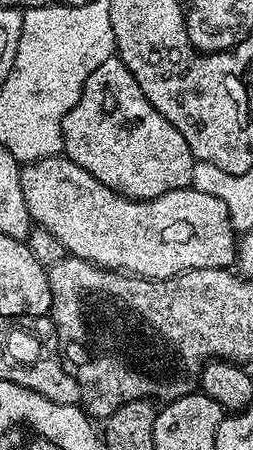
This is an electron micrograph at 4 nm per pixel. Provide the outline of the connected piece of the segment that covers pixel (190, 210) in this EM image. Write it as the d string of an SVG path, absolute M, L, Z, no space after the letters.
M63 155L28 163L20 170L19 176L32 224L51 233L68 256L95 263L106 271L136 275L138 279L168 279L186 271L214 267L227 269L236 262L237 230L231 212L221 198L196 191L192 186L166 191L152 199L129 199L106 187L93 177L93 173L81 169L81 165Z

